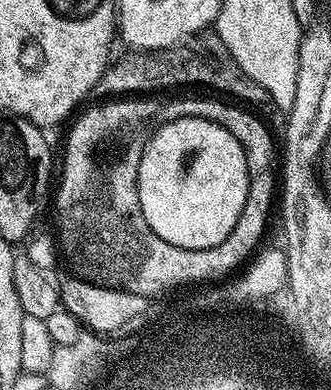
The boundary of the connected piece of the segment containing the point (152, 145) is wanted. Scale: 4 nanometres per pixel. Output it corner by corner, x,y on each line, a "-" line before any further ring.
206,119
162,122
150,134
138,167
137,187
151,229
183,249
211,249
235,229
247,201
247,157
227,129

